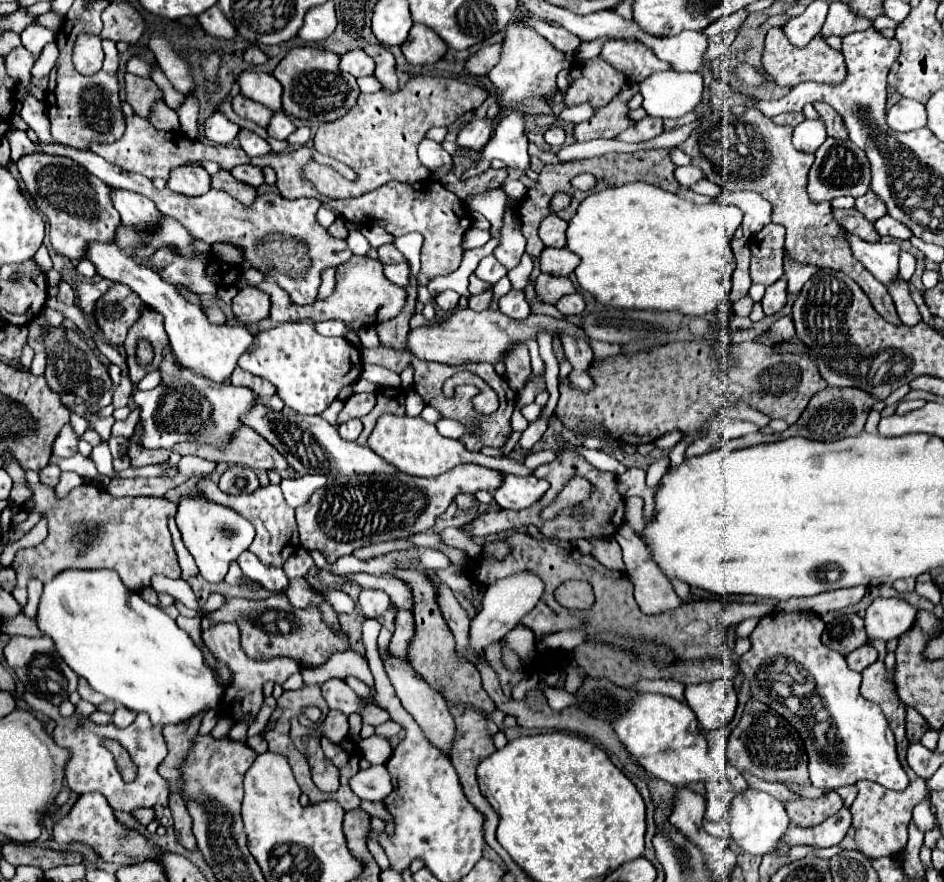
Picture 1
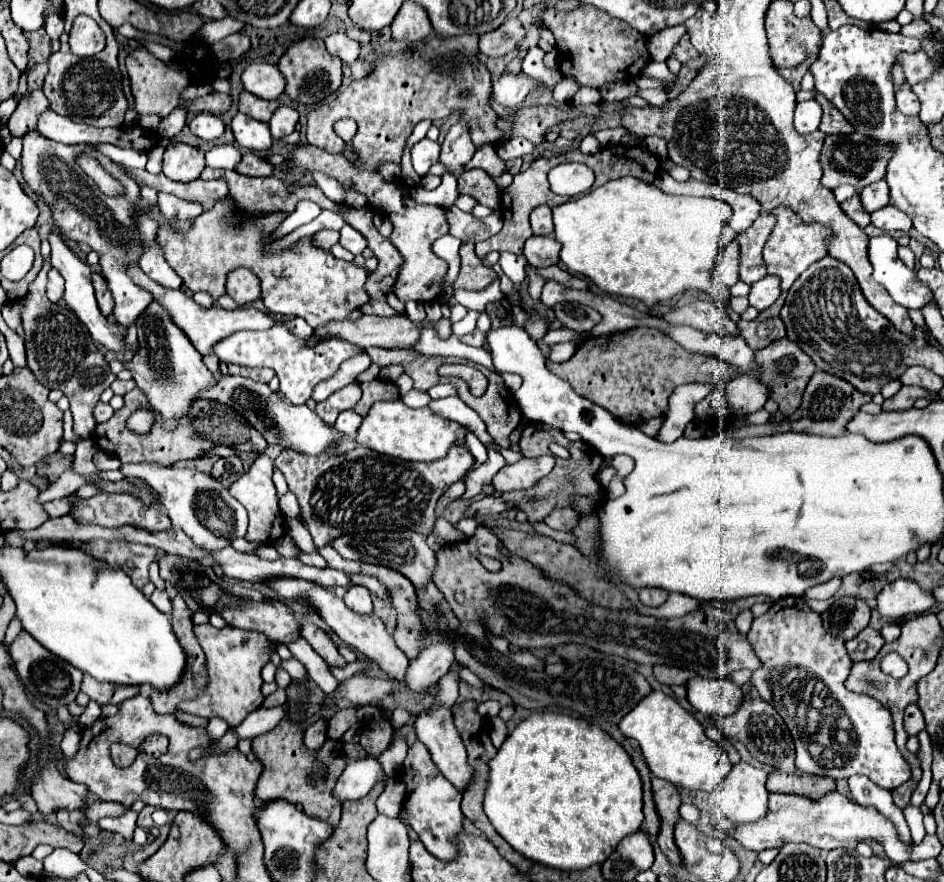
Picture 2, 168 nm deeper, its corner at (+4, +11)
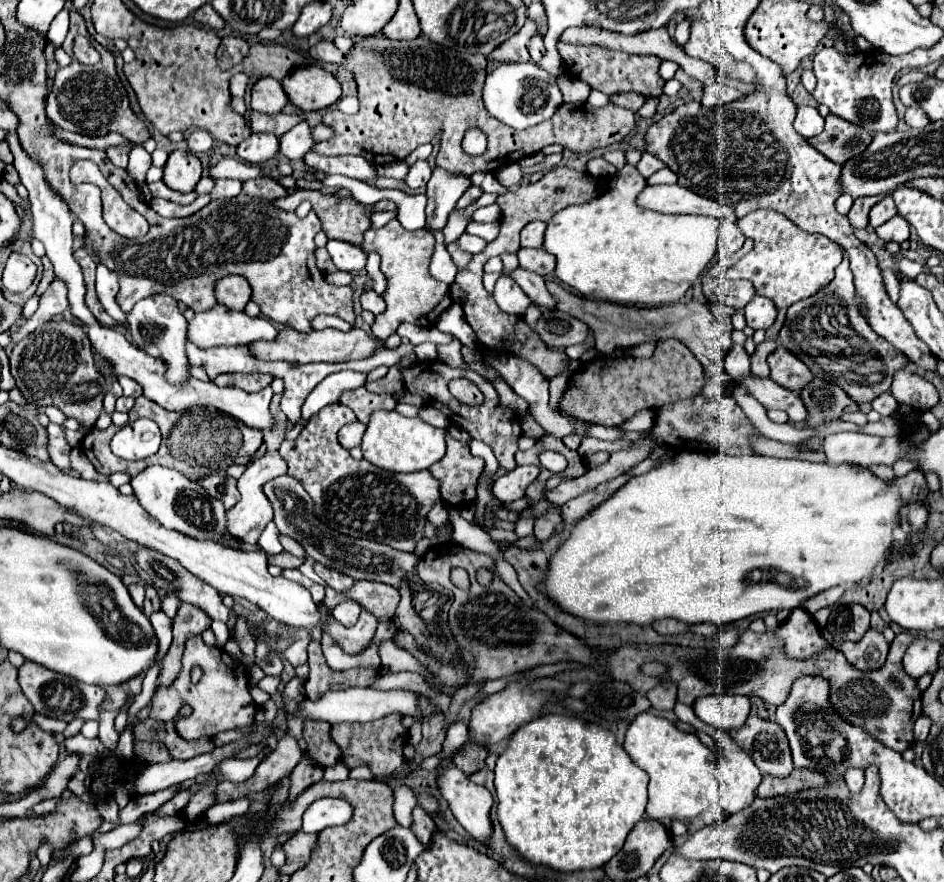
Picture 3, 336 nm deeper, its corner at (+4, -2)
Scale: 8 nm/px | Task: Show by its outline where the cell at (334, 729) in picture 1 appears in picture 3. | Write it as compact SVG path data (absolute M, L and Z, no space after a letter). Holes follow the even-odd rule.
M306 757L296 765L296 769L290 773L290 791L288 791L288 803L292 803L304 789L310 785L322 781L322 767L310 763Z

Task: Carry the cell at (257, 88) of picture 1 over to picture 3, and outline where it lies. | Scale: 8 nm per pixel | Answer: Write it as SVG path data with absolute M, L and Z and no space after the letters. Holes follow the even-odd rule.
M272 77L258 79L252 87L252 109L260 113L280 113L288 103L288 95L284 93L280 81Z

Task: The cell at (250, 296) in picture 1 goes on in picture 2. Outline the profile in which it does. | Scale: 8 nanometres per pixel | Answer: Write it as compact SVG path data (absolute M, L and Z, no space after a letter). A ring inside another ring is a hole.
M238 268L228 274L226 292L234 298L238 306L246 306L262 298L262 288L260 288L258 278L246 268Z

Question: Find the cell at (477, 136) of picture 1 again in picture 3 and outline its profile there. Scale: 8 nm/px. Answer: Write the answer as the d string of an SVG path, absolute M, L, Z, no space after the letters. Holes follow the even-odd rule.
M434 169L428 181L428 205L426 205L426 227L428 231L442 229L448 221L450 211L456 207L456 201L470 187L470 179L464 175L450 175L444 169Z

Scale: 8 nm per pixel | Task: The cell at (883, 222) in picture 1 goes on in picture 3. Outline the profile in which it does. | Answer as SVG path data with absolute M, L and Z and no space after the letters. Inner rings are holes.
M894 215L886 225L876 227L876 233L878 233L878 237L882 237L886 243L888 243L888 241L902 243L902 241L908 239L908 235L910 235L910 227L908 227L906 219L902 219L900 215Z

